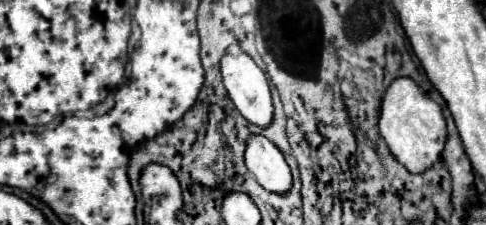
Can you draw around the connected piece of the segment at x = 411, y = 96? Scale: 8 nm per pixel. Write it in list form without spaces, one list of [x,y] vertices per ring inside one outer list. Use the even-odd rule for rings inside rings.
[[[397,78],[383,96],[379,132],[387,142],[391,154],[399,164],[403,164],[411,174],[421,174],[429,170],[441,156],[447,142],[447,124],[437,102],[419,90],[411,78]]]

